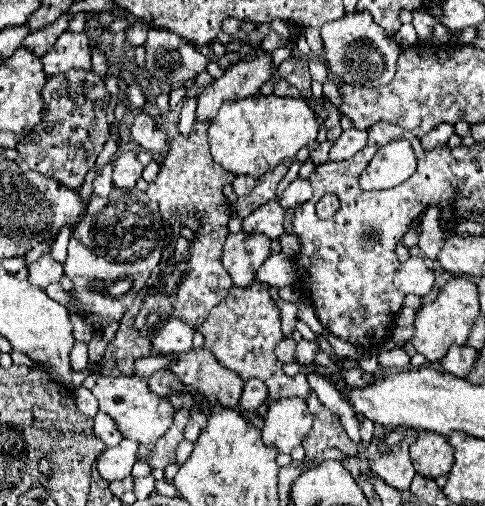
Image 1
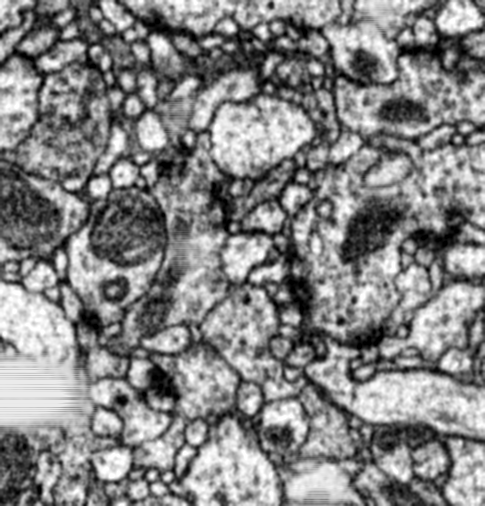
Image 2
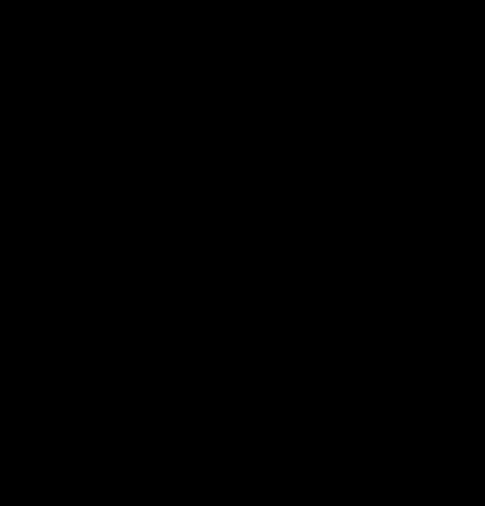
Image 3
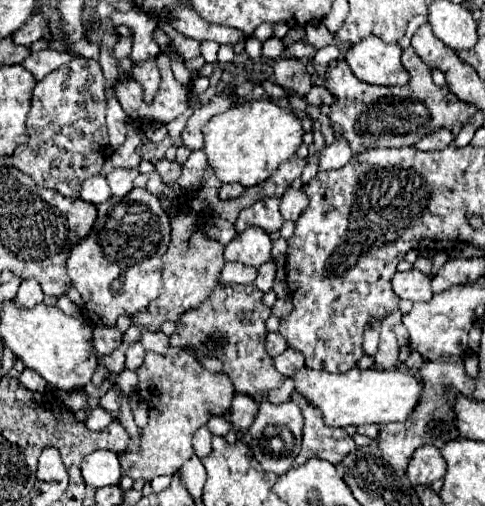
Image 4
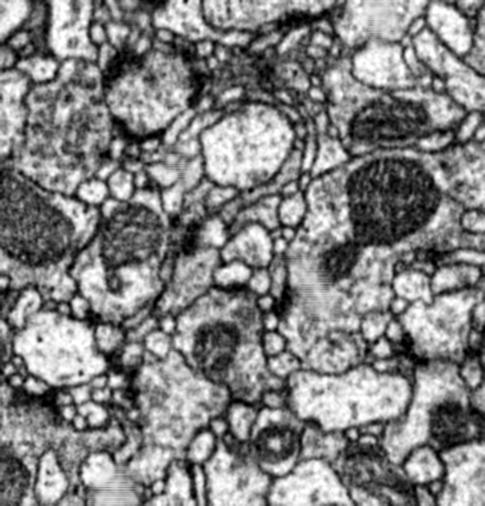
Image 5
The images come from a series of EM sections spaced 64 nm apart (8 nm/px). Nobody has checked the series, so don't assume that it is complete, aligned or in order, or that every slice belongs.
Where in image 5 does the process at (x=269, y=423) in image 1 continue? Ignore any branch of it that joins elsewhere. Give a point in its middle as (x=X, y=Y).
(x=275, y=440)

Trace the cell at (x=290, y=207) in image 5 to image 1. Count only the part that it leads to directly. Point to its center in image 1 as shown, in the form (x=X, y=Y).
(x=301, y=190)

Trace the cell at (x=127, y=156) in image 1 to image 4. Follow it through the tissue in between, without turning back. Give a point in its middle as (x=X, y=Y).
(x=120, y=181)

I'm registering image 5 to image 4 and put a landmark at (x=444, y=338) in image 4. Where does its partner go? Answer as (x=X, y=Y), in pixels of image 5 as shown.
(x=444, y=338)

